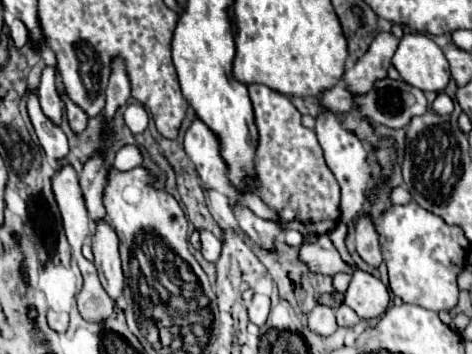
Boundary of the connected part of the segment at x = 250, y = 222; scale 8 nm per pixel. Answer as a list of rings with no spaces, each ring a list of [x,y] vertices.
[[[239,203],[233,205],[233,211],[235,211],[235,217],[237,217],[241,229],[243,229],[261,249],[275,251],[275,237],[281,233],[281,227],[279,227],[277,223],[259,219],[251,209],[247,209],[245,205],[239,205]]]

